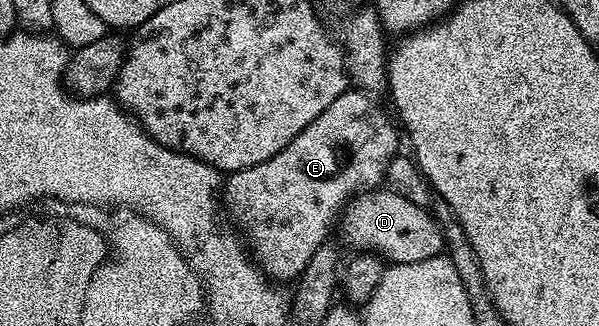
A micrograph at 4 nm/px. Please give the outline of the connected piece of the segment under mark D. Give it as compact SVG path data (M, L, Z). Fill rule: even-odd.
M370 189L354 195L339 216L339 231L357 253L372 253L390 264L427 261L445 251L443 229L426 208L388 189Z

